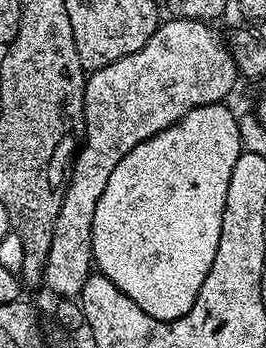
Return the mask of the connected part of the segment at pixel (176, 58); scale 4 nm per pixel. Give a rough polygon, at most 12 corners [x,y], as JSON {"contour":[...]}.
{"contour":[[169,18],[93,70],[43,286],[76,299],[114,165],[227,100],[231,50]]}

